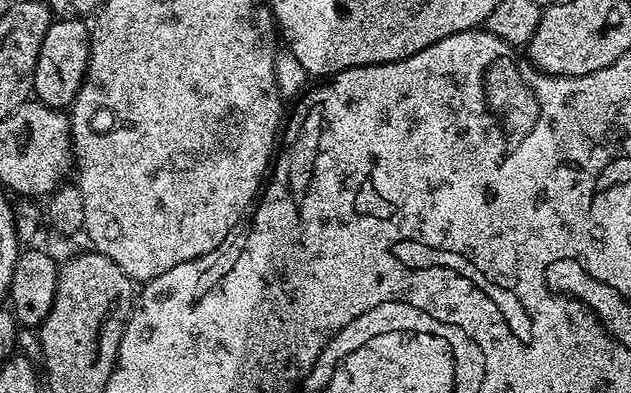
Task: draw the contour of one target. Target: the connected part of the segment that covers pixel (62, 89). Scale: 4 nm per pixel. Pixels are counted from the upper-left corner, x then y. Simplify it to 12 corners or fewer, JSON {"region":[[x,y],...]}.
{"region":[[72,18],[39,37],[35,99],[71,109],[88,73],[90,28]]}

